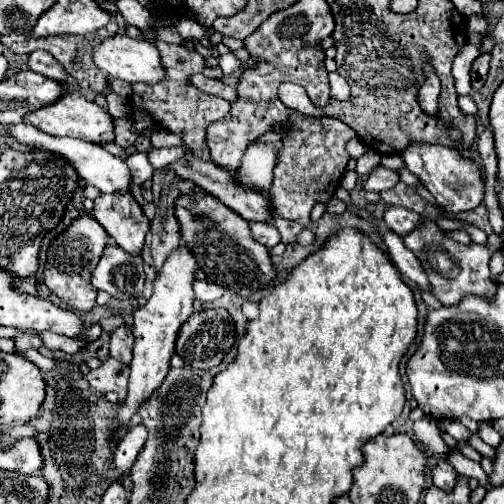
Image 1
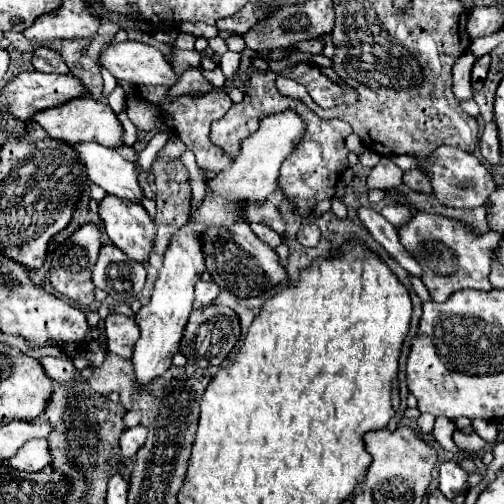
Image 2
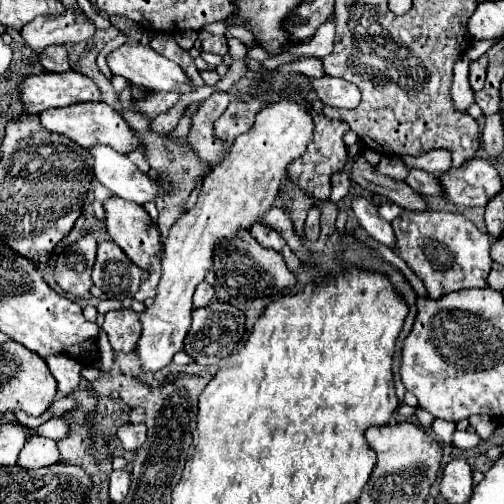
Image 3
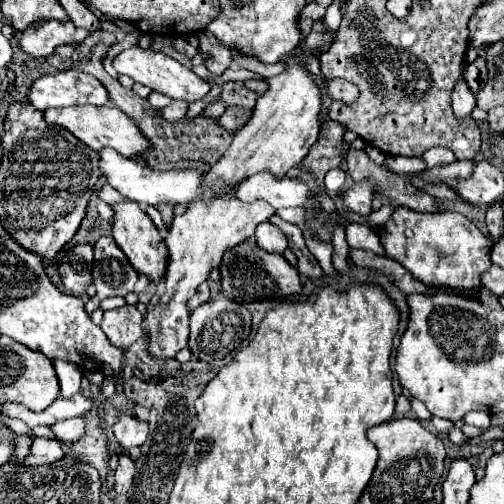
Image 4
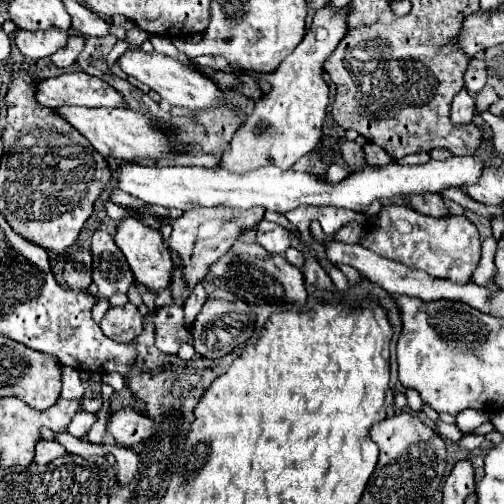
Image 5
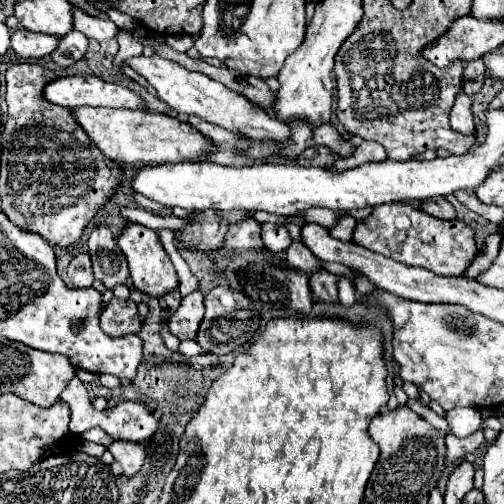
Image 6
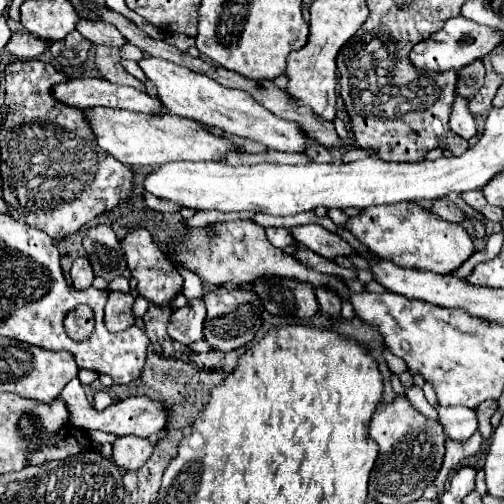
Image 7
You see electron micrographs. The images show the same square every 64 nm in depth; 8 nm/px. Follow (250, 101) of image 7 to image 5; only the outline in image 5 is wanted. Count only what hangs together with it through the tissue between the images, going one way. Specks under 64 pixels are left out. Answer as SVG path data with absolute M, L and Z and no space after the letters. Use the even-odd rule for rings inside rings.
M128 50L126 54L122 54L118 58L118 66L128 74L134 76L136 80L144 82L146 86L150 86L150 90L156 90L168 104L172 106L184 106L190 110L202 110L202 108L210 108L210 106L220 106L224 104L222 92L216 88L216 84L206 78L202 72L166 56L166 54L158 54L158 52L142 52L142 50Z

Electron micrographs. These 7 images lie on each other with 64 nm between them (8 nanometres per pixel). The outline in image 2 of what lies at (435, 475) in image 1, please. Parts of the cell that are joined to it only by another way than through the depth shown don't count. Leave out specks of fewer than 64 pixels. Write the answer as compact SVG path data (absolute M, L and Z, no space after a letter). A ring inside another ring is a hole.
M442 462L438 468L438 488L444 496L452 498L468 488L468 474L456 462Z

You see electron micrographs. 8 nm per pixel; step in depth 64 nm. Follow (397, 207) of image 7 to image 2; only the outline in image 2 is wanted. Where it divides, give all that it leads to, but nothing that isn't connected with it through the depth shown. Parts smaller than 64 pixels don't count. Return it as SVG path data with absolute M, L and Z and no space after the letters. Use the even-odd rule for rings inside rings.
M416 212L416 216L404 228L398 228L400 242L418 260L418 264L424 270L422 282L426 284L434 302L444 302L448 300L448 296L452 296L452 292L464 288L474 288L484 292L492 290L488 280L490 262L496 254L496 248L500 246L498 242L502 240L502 234L490 230L482 236L472 236L464 226L466 222L456 222L436 214Z

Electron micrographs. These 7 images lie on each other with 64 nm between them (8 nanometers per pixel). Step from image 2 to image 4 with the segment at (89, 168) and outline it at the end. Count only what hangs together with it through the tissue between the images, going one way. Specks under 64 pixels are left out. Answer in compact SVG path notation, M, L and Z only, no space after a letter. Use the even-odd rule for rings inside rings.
M104 148L98 152L100 162L100 176L108 180L108 184L118 190L126 200L134 200L140 206L144 204L184 204L184 202L192 202L198 198L198 184L202 182L202 174L196 170L168 170L168 172L156 172L148 166L140 166L138 162L134 162L132 158L120 156L118 152L114 152L112 148Z

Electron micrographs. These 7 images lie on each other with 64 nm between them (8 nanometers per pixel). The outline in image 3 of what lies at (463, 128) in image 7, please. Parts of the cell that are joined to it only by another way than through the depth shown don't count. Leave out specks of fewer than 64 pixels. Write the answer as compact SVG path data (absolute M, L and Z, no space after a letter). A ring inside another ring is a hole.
M462 56L454 64L452 100L454 100L454 106L458 110L466 110L474 102L474 90L470 88L470 82L468 82L468 68L470 68L470 60L466 56Z

